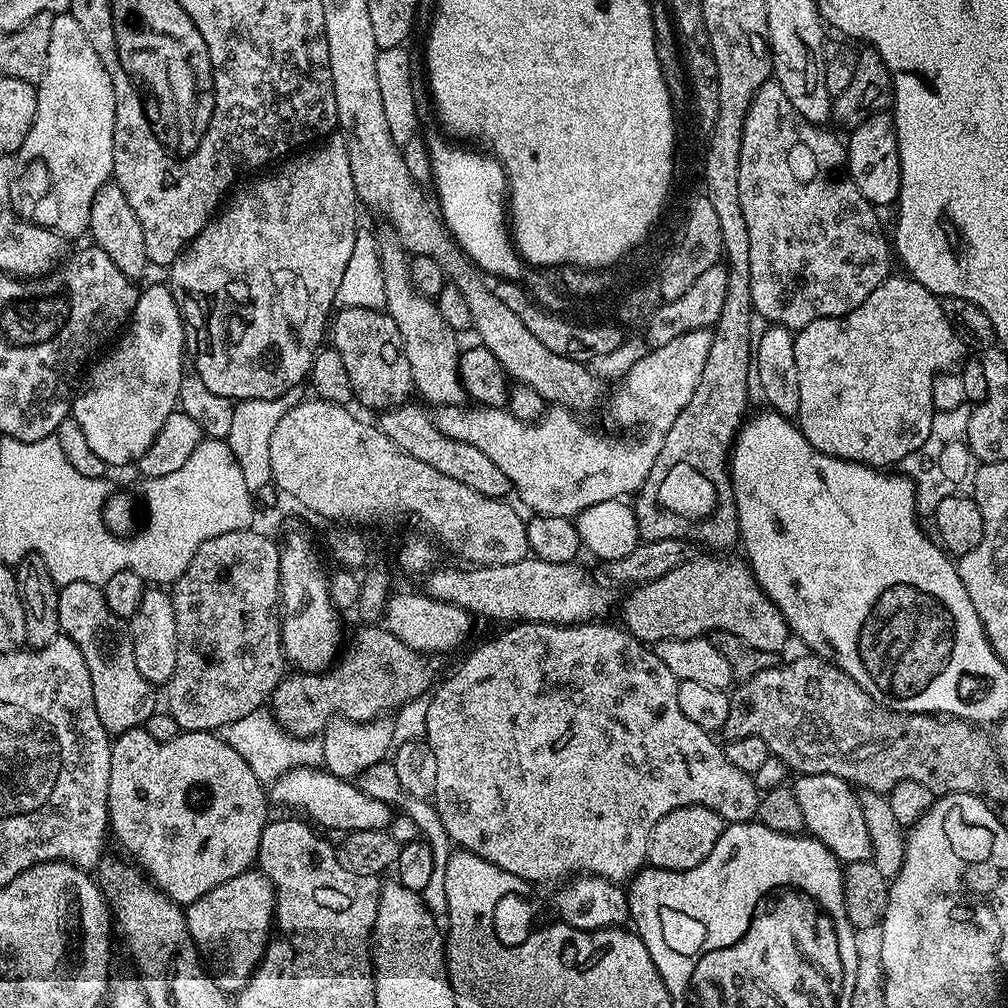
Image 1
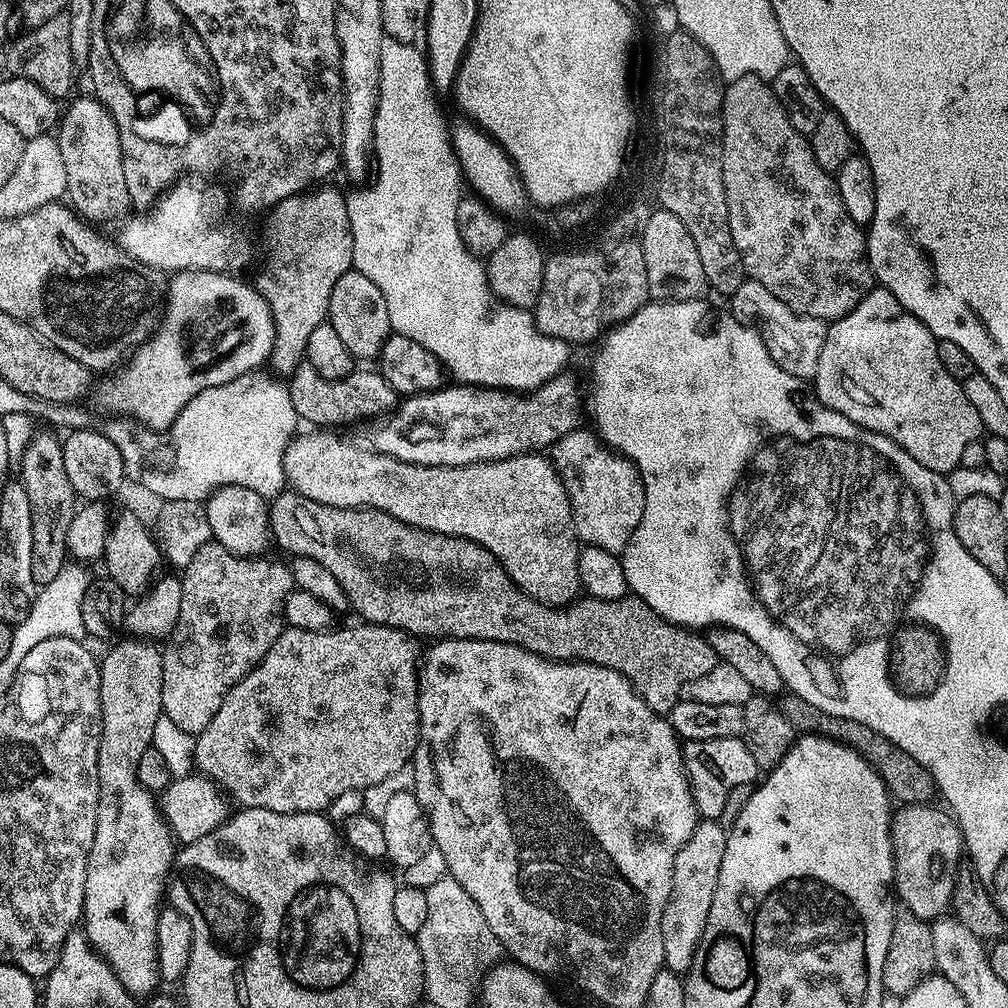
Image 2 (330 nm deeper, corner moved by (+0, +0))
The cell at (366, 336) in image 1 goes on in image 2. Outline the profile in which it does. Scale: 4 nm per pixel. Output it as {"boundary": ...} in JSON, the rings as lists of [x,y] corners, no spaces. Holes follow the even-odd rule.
{"boundary":[[[349,270],[342,274],[342,278],[338,278],[338,282],[334,282],[326,322],[334,326],[346,350],[350,350],[350,354],[357,361],[375,361],[384,343],[393,335],[389,311],[381,290],[378,290],[366,275],[355,270]]]}

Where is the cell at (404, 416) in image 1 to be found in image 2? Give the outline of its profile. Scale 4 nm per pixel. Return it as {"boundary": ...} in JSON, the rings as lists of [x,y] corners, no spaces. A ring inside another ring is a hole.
{"boundary":[[[302,362],[292,371],[286,385],[299,419],[305,425],[308,423],[308,426],[319,426],[324,430],[335,429],[335,424],[356,424],[359,420],[375,421],[391,412],[398,403],[398,394],[378,370],[353,370],[346,378],[331,380],[322,378],[322,374],[314,370],[314,366]]]}

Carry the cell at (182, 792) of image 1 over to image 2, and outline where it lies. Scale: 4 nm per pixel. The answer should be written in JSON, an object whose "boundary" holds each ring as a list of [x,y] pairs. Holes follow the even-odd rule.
{"boundary":[[[147,638],[128,639],[132,640],[117,639],[104,660],[102,656],[99,661],[102,694],[102,734],[98,746],[100,797],[94,846],[86,866],[82,932],[121,980],[125,990],[135,998],[148,998],[157,991],[156,984],[161,983],[156,961],[156,927],[178,844],[158,807],[157,797],[146,791],[136,777],[138,758],[142,758],[142,750],[149,748],[154,738],[154,722],[162,702],[164,654]]]}

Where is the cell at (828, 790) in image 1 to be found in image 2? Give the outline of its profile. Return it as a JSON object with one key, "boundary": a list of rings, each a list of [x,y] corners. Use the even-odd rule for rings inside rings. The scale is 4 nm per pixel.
{"boundary":[[[906,804],[897,807],[890,820],[890,831],[892,833],[892,857],[894,858],[894,870],[896,879],[894,881],[894,892],[907,911],[918,914],[918,918],[933,921],[949,911],[954,886],[956,885],[956,874],[961,867],[960,852],[965,851],[962,829],[956,823],[956,817],[951,811],[943,807],[936,808],[932,804]]]}

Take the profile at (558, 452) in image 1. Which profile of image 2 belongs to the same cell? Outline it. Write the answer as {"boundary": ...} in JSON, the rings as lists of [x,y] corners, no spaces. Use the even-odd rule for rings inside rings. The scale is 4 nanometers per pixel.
{"boundary":[[[577,430],[566,434],[550,449],[550,459],[556,466],[560,481],[564,483],[566,494],[572,507],[572,524],[576,528],[577,541],[590,548],[601,548],[607,552],[623,553],[630,542],[634,530],[644,513],[644,494],[646,485],[640,481],[640,472],[633,461],[617,454],[605,446],[595,431]]]}

